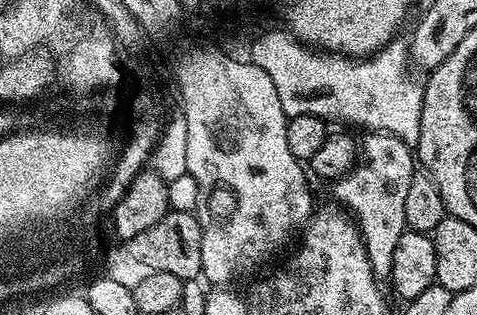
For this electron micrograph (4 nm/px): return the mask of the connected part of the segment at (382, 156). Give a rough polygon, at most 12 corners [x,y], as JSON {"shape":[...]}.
{"shape":[[370,133],[333,180],[379,280],[408,230],[416,155]]}

